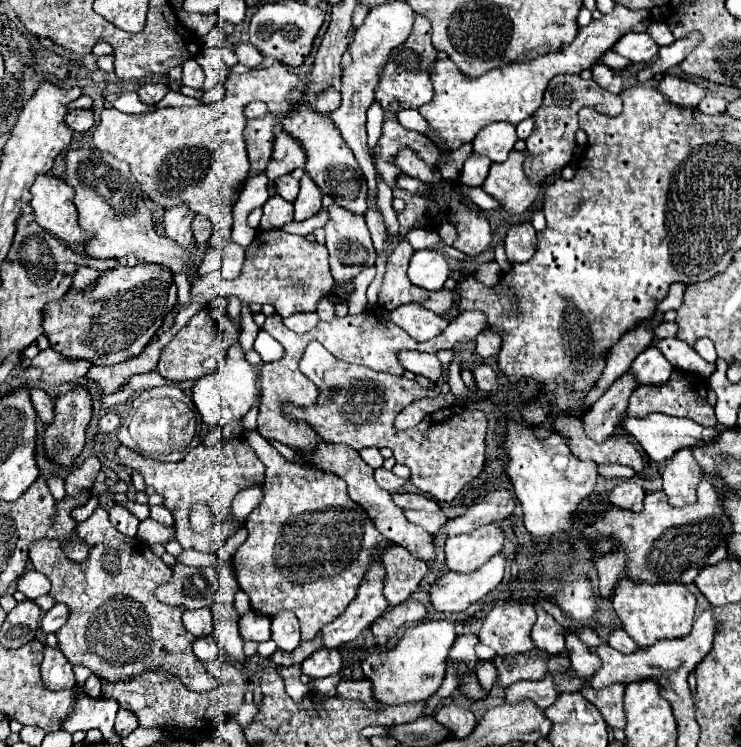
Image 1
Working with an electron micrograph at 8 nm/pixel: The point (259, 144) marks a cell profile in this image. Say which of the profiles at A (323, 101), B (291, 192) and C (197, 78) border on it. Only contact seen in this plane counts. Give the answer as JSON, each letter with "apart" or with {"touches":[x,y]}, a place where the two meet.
{"A":"apart","B":"apart","C":"apart"}

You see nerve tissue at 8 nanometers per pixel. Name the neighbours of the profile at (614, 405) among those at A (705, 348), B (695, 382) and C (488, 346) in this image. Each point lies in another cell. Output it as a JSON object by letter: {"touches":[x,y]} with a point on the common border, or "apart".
{"A":"apart","B":{"touches":[628,400]},"C":"apart"}

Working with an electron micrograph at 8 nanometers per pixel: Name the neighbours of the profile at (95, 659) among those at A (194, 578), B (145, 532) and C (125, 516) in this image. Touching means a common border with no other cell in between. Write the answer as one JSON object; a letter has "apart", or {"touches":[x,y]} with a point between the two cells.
{"A":{"touches":[163,601]},"B":{"touches":[142,541]},"C":{"touches":[117,528]}}

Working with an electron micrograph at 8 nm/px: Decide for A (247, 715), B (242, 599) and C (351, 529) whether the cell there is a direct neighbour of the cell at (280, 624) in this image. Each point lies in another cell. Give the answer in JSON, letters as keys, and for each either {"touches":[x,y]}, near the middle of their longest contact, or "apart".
{"A":"apart","B":"apart","C":{"touches":[295,617]}}

